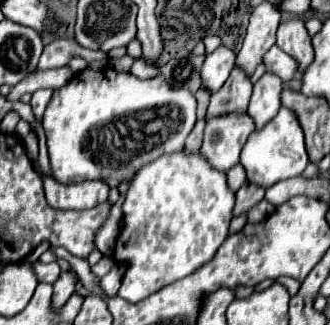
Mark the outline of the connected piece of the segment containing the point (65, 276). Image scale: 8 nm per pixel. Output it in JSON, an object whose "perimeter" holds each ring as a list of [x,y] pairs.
{"perimeter":[[[63,270],[57,282],[53,284],[53,306],[63,306],[67,298],[75,292],[77,274],[73,270]]]}

